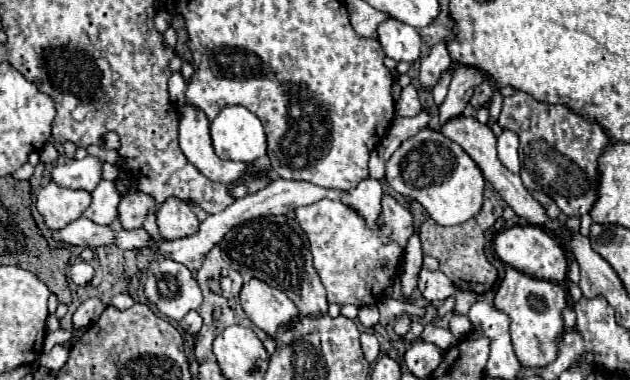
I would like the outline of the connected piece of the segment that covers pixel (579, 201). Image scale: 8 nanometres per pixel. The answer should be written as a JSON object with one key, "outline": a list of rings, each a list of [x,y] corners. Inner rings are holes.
{"outline":[[[515,92],[503,100],[499,126],[519,134],[519,154],[523,168],[519,172],[529,190],[541,190],[551,196],[563,214],[589,214],[599,198],[599,156],[611,144],[611,138],[597,122],[571,112],[563,104],[543,104],[531,94]]]}

